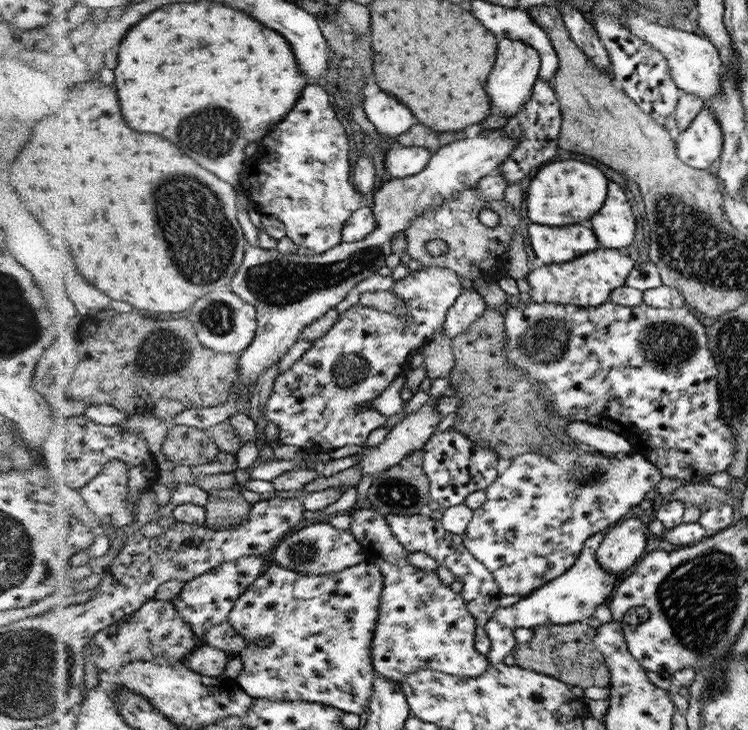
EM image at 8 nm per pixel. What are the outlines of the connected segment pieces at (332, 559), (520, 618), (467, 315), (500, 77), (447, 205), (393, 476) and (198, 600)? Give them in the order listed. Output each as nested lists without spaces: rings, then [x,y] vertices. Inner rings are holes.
[[[320,520],[309,526],[295,531],[285,539],[276,549],[275,560],[280,566],[296,570],[301,574],[321,576],[346,570],[352,566],[367,562],[368,554],[363,550],[362,544],[348,531],[338,530],[329,522]]]
[[[605,532],[592,536],[583,546],[578,561],[555,581],[532,591],[527,597],[523,597],[516,604],[498,608],[494,615],[486,623],[485,631],[490,639],[491,646],[486,654],[490,665],[504,662],[505,656],[513,654],[518,647],[515,638],[515,630],[518,628],[536,628],[542,624],[572,624],[586,620],[594,614],[601,605],[610,601],[615,588],[621,579],[621,574],[609,574],[598,562],[598,549],[605,538]]]
[[[463,289],[455,304],[448,309],[447,320],[443,324],[447,336],[453,338],[467,330],[486,307],[486,301],[478,291]]]
[[[504,37],[500,40],[500,62],[496,62],[496,74],[492,74],[492,102],[496,102],[494,114],[517,116],[522,105],[530,99],[532,88],[540,80],[541,55],[532,45],[520,39]]]
[[[477,187],[455,194],[454,198],[445,200],[432,209],[428,209],[412,219],[412,225],[404,229],[407,240],[407,253],[412,259],[419,260],[421,266],[448,267],[456,271],[459,278],[494,277],[495,268],[500,266],[506,256],[506,251],[512,243],[515,228],[522,222],[519,210],[509,206],[505,201],[484,200]],[[481,210],[493,210],[498,214],[499,223],[496,227],[488,227],[479,220]],[[432,239],[442,239],[448,245],[446,256],[430,256],[426,252],[426,243]]]
[[[416,450],[398,464],[372,476],[367,499],[370,508],[386,516],[388,514],[414,515],[426,511],[430,502],[430,484],[423,469],[424,450]]]
[[[263,556],[241,558],[241,560],[225,563],[210,573],[186,583],[174,603],[188,623],[194,627],[196,638],[200,643],[206,642],[205,636],[212,626],[229,621],[242,594],[253,586],[253,583],[264,573],[264,568],[268,566]]]

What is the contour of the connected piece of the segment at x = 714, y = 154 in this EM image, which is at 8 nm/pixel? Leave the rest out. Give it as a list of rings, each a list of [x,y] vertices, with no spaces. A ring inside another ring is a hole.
[[[708,104],[703,108],[692,120],[691,126],[684,133],[674,136],[674,140],[680,159],[688,166],[700,170],[713,170],[722,156],[725,138],[716,114],[712,113],[712,109],[709,108]]]

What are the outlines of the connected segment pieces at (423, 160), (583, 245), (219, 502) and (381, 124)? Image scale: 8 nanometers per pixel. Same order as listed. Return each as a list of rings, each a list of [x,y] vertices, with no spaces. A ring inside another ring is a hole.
[[[398,146],[396,149],[386,152],[384,166],[390,180],[406,178],[418,174],[426,168],[432,155],[430,149],[426,149],[426,147]]]
[[[534,223],[529,226],[530,246],[536,258],[542,260],[544,264],[568,262],[598,248],[598,240],[594,232],[580,224],[560,226],[560,228],[538,226]]]
[[[232,488],[211,491],[210,501],[205,507],[208,512],[208,527],[220,531],[232,529],[246,521],[254,505],[246,500],[241,491]]]
[[[375,86],[363,101],[368,120],[378,133],[386,137],[397,138],[418,122],[408,106],[398,102],[398,98],[394,98],[392,94],[378,90],[378,86]]]

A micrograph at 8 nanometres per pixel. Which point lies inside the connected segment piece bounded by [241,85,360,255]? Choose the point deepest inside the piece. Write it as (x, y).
(301, 174)

